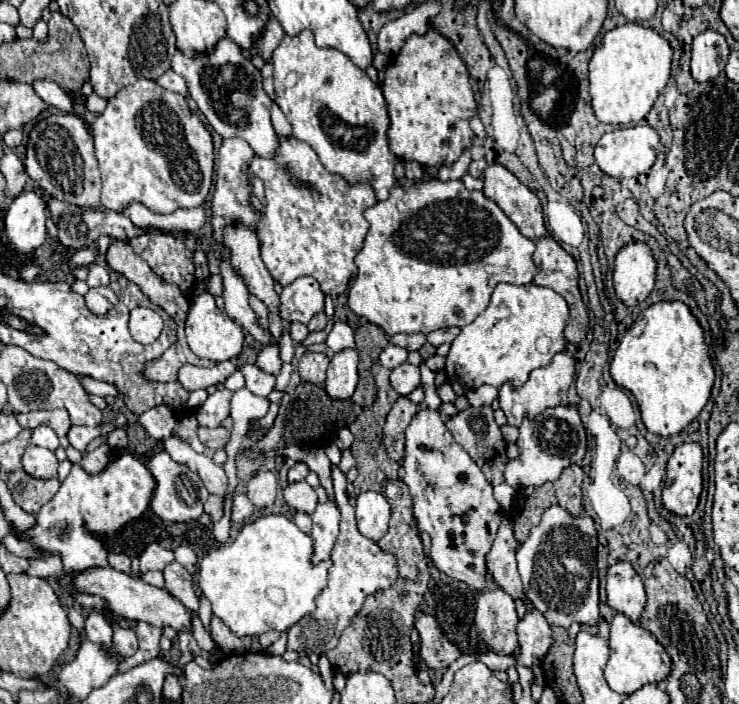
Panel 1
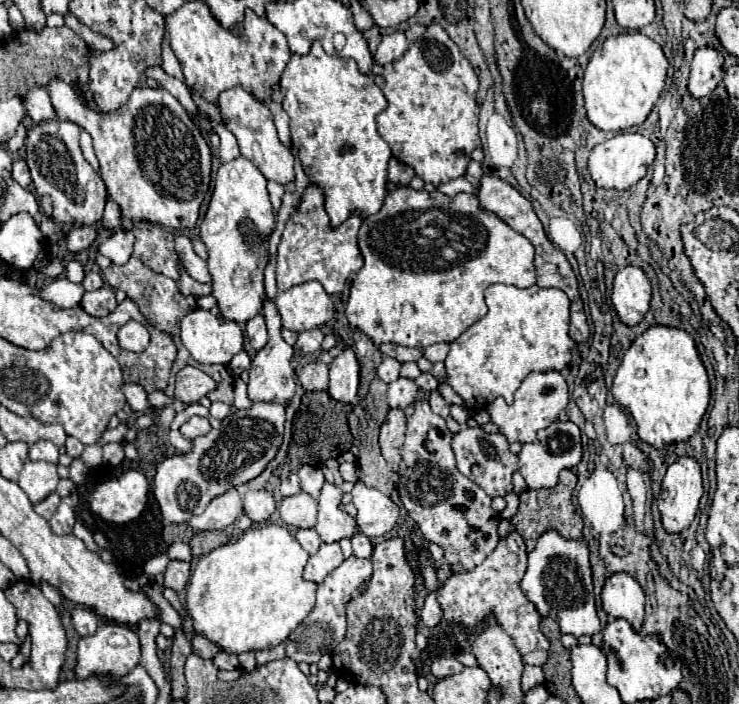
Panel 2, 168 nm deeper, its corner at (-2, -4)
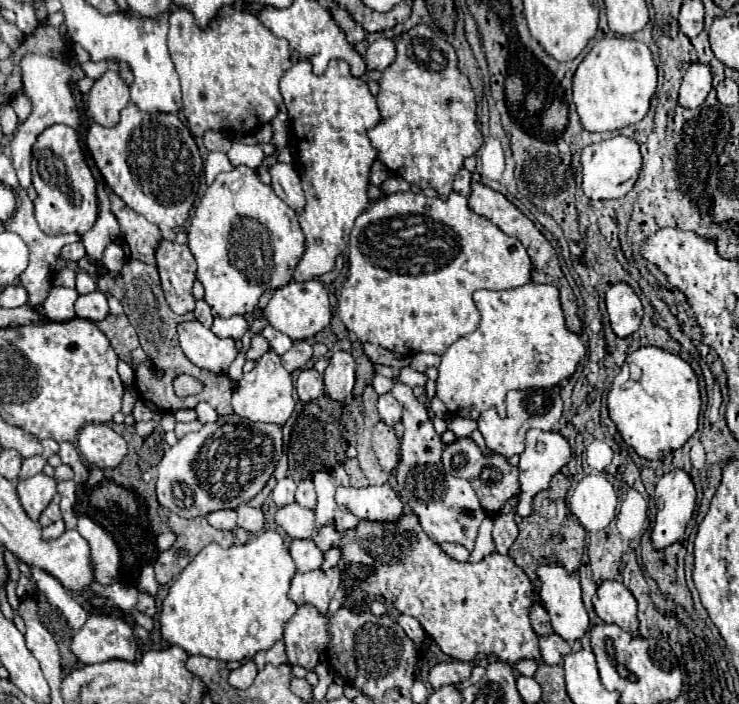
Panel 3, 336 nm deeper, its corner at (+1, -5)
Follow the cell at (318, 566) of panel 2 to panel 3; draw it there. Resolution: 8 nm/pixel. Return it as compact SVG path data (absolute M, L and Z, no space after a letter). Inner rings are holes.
M332 568L328 572L312 570L308 574L296 574L292 578L292 586L288 592L288 598L296 602L296 606L314 606L322 614L328 610L328 604L334 596L334 592L340 586L340 574L338 568Z

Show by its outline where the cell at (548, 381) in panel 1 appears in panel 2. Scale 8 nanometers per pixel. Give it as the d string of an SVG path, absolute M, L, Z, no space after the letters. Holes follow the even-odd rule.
M545 371L545 373L531 373L523 379L521 387L515 391L513 405L507 405L503 397L497 397L489 405L489 415L495 425L499 425L499 431L509 439L509 443L531 443L537 439L537 431L545 429L551 421L557 419L557 415L567 407L569 401L569 389L559 371Z

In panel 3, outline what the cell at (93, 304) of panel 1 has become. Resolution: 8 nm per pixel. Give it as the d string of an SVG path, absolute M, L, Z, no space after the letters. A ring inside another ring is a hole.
M94 290L90 294L78 296L74 310L76 310L78 318L100 322L108 316L108 302L106 302L106 296L100 290Z

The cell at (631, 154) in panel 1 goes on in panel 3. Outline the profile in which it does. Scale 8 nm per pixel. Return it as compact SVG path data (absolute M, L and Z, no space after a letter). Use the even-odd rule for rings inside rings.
M612 136L608 140L590 144L582 150L582 190L590 200L610 200L610 198L622 198L626 196L642 166L642 156L640 156L640 146L636 140L628 136Z

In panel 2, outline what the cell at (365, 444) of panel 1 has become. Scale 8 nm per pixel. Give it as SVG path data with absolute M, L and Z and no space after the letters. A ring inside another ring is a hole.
M373 379L367 397L361 399L349 414L348 425L354 441L356 441L355 445L359 447L359 457L357 457L357 463L359 463L359 469L361 469L359 483L363 483L363 485L367 485L367 487L373 487L373 489L379 489L379 491L385 493L385 495L391 495L393 489L395 489L395 475L393 475L393 471L387 467L387 463L385 463L385 459L383 459L383 455L381 455L381 449L379 449L378 443L379 427L383 425L385 415L387 415L387 411L389 411L385 393L387 393L387 383L381 381L381 379Z

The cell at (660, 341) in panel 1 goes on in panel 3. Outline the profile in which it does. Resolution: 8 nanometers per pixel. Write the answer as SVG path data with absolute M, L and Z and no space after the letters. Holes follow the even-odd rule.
M644 346L632 352L608 392L610 420L616 424L624 442L646 460L658 460L666 452L684 446L698 428L700 404L698 378L690 364L656 346Z

